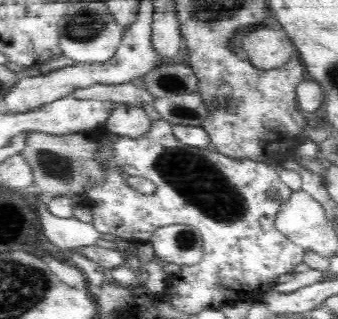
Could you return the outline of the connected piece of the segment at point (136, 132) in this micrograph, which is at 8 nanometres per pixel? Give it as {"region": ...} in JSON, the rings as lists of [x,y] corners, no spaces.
{"region":[[[117,104],[106,122],[106,130],[114,135],[141,138],[152,127],[152,119],[143,108],[129,104]]]}

